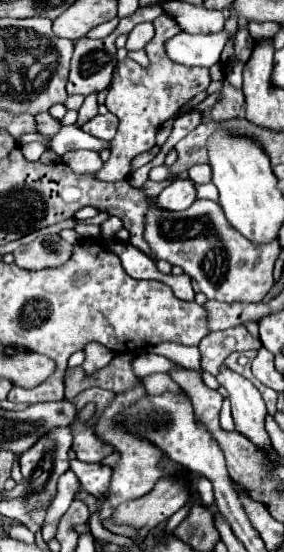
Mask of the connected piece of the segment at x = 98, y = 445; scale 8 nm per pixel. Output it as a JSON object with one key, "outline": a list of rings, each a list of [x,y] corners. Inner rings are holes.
{"outline":[[[86,405],[84,411],[80,413],[80,421],[72,427],[74,433],[74,445],[72,451],[76,453],[76,457],[84,463],[100,463],[100,459],[104,459],[106,455],[112,453],[110,445],[104,445],[102,441],[96,439],[92,427],[86,427],[86,419],[90,419],[94,415],[94,405]]]}

